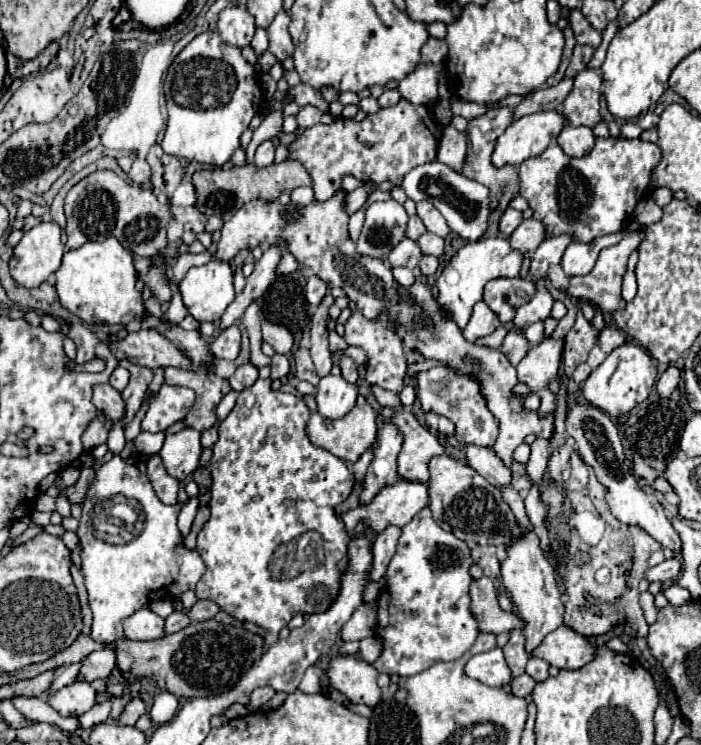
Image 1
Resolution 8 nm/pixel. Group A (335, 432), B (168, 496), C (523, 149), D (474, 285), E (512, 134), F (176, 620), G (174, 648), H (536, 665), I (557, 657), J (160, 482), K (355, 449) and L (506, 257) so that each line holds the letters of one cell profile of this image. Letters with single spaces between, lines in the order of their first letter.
A K
B J
C E
D L
F
G
H
I

